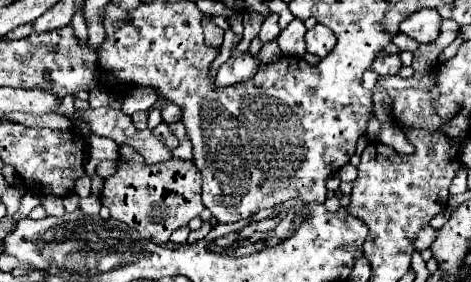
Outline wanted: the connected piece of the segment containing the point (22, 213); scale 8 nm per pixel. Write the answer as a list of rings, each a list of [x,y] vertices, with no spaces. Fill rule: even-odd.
[[[27,193],[27,195],[21,199],[21,207],[17,209],[17,217],[19,217],[19,219],[27,217],[27,215],[37,207],[37,205],[39,205],[39,197],[35,197],[35,195]]]

